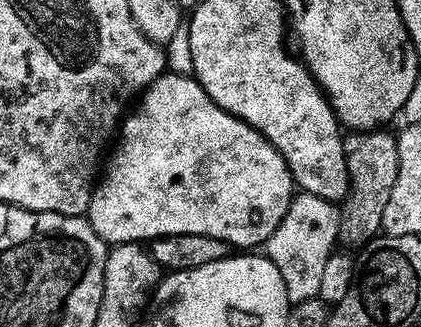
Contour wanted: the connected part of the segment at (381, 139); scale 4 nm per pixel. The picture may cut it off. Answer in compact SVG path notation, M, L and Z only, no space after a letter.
M386 128L351 131L343 138L343 149L347 153L347 179L349 188L347 196L341 202L339 219L339 241L342 244L359 247L382 230L381 215L393 195L393 183L397 183L396 134L386 133Z

